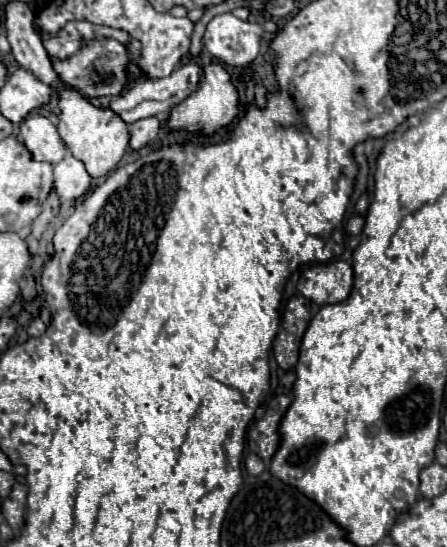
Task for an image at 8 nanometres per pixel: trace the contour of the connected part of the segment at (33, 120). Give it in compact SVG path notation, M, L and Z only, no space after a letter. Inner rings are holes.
M30 114L20 124L20 138L32 152L34 160L46 160L50 164L56 164L66 154L66 146L58 134L58 128L42 114Z

